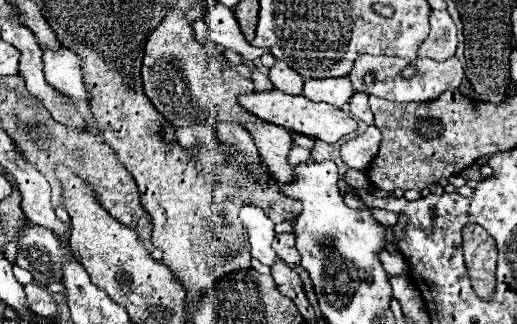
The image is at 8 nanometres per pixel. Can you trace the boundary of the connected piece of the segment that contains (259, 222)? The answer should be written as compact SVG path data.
M254 204L242 206L240 218L244 226L248 226L248 242L250 242L252 256L266 266L274 266L274 262L278 260L276 250L272 248L272 242L276 238L274 222L262 212L262 208Z

